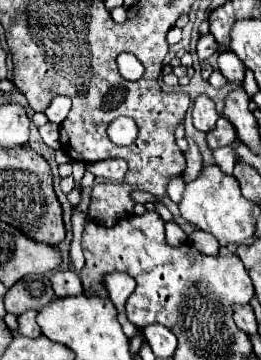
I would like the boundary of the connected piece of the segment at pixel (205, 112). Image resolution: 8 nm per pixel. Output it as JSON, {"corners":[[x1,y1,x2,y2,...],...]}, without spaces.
{"corners":[[199,95,193,103,193,125,199,131,207,133,207,131,215,129,217,119,219,119,219,113,215,109,215,103,207,95]]}

